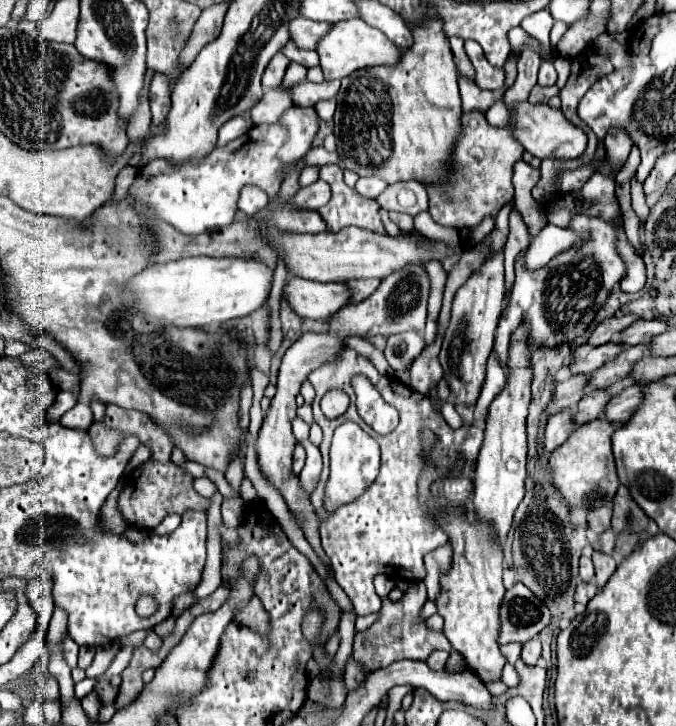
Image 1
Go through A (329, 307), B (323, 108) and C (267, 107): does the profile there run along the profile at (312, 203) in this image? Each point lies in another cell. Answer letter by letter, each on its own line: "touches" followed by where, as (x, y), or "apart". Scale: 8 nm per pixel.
A: apart
B: apart
C: apart

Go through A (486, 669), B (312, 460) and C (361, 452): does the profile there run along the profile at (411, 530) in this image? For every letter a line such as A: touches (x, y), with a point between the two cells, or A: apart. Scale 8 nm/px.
A: touches (443, 530)
B: touches (321, 470)
C: touches (329, 465)

